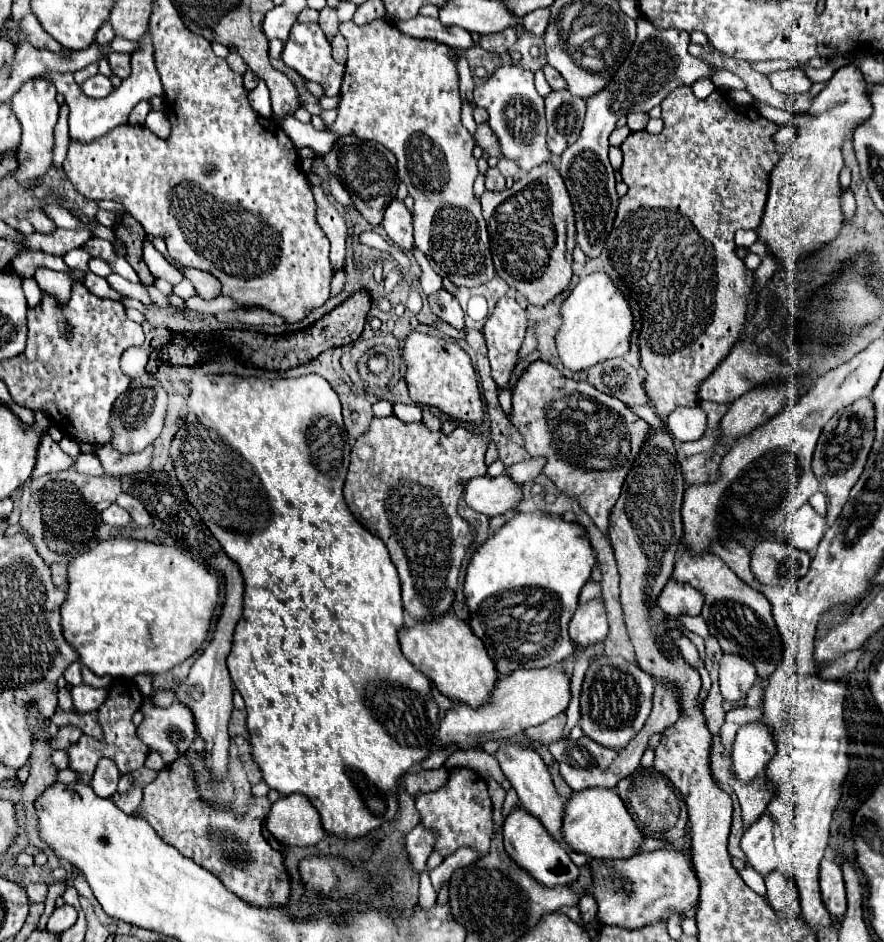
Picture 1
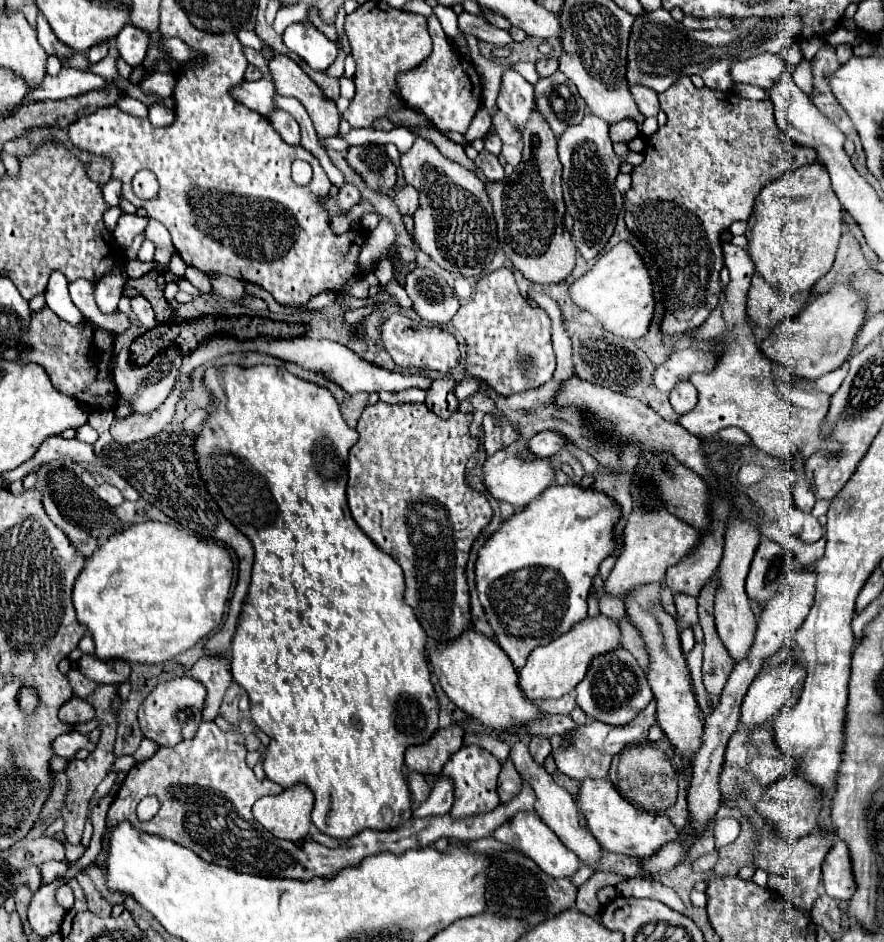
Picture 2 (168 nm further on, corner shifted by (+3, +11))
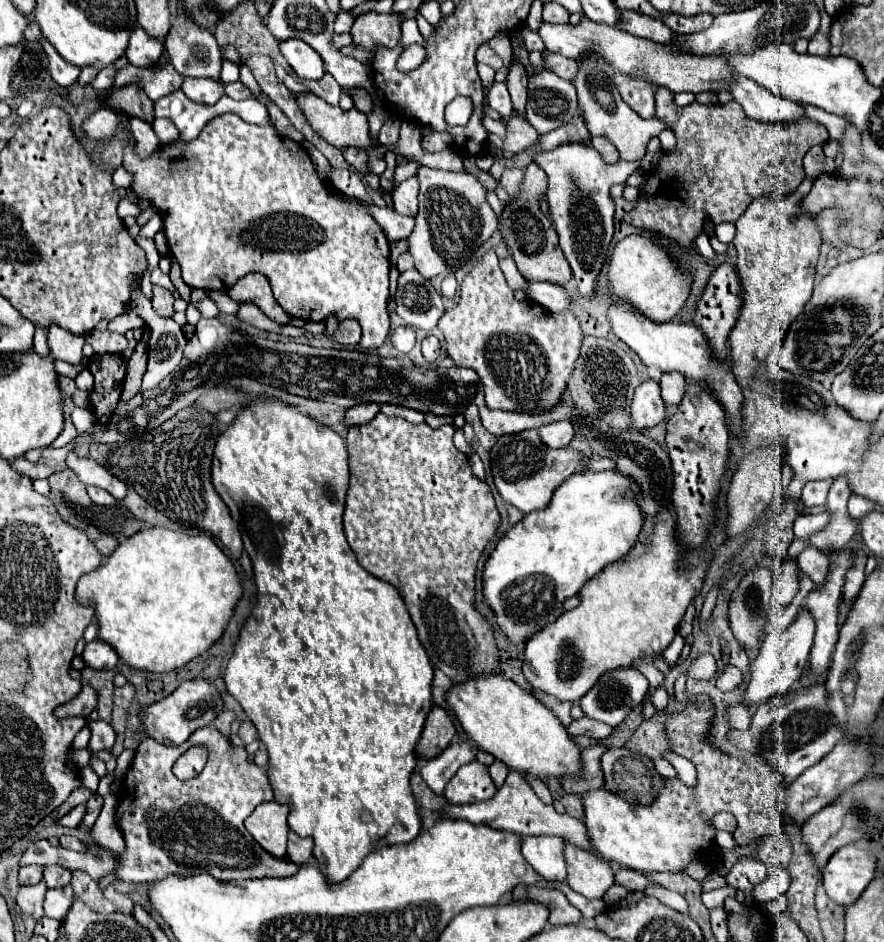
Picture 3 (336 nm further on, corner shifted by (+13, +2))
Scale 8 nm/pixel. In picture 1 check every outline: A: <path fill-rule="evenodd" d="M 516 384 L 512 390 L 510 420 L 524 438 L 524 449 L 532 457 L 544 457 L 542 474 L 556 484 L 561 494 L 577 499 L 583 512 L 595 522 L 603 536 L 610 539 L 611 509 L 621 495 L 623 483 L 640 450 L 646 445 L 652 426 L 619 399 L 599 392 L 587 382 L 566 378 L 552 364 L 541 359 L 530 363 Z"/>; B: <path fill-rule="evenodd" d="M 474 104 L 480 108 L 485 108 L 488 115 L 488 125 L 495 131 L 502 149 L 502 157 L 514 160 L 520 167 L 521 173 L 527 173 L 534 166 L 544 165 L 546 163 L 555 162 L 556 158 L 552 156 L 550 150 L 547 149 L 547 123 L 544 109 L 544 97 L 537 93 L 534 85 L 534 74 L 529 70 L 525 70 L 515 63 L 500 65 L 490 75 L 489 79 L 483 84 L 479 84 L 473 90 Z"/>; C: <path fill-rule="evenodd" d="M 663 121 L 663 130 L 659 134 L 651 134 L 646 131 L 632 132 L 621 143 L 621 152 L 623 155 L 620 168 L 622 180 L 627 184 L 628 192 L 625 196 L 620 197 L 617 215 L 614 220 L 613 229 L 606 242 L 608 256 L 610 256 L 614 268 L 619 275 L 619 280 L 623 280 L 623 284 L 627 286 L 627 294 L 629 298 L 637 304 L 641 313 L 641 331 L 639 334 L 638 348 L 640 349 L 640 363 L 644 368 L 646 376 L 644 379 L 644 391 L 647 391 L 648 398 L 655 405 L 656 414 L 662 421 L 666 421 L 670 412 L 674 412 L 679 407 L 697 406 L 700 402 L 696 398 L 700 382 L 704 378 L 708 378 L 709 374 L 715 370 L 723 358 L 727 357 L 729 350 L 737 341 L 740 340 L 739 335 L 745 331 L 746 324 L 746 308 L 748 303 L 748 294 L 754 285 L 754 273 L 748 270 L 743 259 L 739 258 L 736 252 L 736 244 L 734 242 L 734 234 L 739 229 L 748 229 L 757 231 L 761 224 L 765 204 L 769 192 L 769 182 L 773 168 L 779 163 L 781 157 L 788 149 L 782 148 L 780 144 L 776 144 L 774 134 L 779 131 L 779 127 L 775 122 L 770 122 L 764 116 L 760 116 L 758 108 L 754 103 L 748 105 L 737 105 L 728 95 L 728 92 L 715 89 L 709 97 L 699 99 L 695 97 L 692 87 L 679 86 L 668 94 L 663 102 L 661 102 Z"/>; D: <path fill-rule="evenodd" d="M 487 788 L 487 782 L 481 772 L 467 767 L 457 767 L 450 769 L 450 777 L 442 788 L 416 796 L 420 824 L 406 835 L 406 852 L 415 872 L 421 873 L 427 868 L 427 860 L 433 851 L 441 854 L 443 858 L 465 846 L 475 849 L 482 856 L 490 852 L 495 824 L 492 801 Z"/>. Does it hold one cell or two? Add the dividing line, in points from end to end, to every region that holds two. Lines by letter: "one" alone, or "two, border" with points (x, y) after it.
A: one
B: one
C: one
D: two, border (419, 824), (430, 829), (435, 834), (434, 850)

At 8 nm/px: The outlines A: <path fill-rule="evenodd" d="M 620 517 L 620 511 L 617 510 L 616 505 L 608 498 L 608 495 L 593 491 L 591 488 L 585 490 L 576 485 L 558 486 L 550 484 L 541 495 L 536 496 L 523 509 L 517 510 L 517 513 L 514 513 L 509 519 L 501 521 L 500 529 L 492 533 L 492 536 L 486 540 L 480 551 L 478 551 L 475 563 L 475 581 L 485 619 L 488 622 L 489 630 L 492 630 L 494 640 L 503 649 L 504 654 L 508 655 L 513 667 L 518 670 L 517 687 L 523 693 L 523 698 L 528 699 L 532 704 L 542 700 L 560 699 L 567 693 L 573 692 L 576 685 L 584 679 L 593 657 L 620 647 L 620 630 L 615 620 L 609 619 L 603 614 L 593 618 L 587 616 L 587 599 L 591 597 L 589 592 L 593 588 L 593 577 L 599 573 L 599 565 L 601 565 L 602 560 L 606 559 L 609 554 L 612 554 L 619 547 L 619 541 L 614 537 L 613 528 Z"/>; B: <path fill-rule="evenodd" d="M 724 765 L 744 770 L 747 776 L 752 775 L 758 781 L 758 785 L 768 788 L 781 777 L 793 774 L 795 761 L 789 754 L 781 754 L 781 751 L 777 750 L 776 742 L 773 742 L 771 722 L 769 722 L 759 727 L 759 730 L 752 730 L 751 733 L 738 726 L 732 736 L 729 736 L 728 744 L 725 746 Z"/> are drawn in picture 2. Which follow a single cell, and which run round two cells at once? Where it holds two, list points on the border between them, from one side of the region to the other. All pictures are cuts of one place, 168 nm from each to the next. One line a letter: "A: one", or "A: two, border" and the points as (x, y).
A: two, border (587, 616), (566, 633), (546, 644), (538, 646), (526, 657), (524, 664), (518, 670)
B: one

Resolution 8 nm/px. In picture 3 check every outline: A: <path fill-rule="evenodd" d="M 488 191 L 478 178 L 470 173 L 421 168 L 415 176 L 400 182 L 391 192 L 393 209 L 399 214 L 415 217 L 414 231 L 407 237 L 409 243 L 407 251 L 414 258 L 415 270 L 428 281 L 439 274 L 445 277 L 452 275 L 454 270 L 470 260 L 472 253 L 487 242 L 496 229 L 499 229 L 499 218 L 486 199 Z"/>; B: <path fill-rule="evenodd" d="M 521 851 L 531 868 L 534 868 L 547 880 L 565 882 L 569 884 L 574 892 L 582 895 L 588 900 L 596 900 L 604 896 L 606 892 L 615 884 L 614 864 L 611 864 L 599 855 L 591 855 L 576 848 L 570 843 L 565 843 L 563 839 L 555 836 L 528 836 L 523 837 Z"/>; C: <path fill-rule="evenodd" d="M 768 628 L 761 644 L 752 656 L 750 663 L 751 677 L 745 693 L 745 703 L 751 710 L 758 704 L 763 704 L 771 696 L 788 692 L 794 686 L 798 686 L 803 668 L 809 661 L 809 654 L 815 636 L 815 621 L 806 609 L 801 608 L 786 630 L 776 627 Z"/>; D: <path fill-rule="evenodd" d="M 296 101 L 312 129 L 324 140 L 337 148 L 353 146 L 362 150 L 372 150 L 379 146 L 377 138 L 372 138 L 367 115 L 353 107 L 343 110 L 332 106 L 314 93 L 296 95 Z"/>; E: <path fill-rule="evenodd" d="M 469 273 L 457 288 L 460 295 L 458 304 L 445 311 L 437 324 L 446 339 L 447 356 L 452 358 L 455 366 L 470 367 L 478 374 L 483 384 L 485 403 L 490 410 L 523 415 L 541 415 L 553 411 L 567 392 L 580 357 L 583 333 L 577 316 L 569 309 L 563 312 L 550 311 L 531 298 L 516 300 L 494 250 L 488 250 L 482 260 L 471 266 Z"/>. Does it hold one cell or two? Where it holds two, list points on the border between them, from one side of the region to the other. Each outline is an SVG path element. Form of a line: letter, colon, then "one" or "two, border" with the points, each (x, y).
A: two, border (416, 175), (419, 188), (417, 196), (418, 211), (415, 217)
B: two, border (565, 843), (563, 856), (567, 880)
C: one
D: one
E: one

